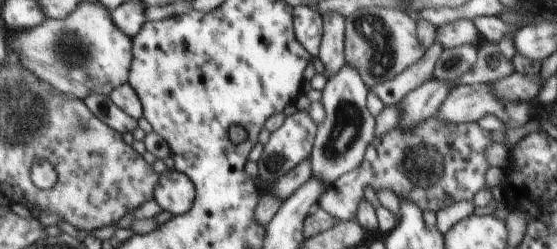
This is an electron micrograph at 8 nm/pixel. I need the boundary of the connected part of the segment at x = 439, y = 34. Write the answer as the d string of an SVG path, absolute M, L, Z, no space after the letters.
M462 18L436 27L435 39L446 49L455 48L464 44L479 45L481 35L472 20Z

